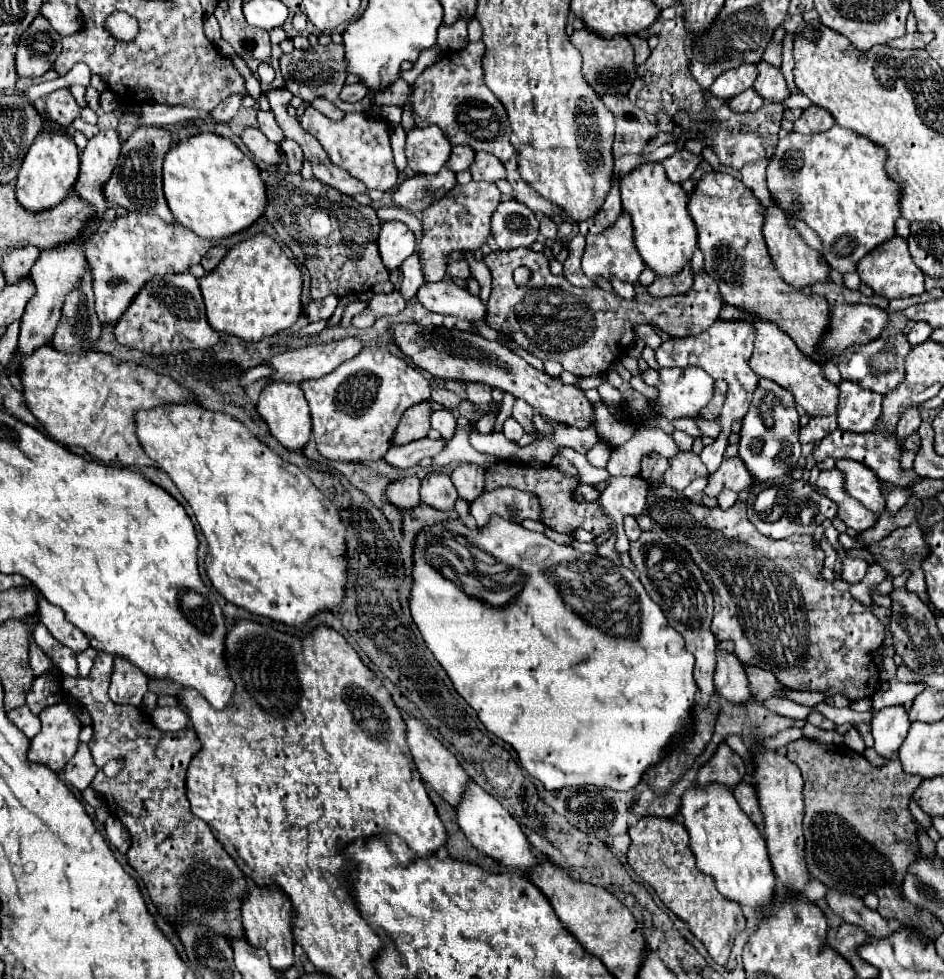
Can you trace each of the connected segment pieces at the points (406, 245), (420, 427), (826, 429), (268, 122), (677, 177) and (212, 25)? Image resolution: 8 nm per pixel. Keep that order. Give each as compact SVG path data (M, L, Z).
M387 221L381 225L377 245L387 269L401 267L401 263L411 253L415 253L415 237L409 231L409 227L399 221Z
M421 401L421 403L409 407L397 425L397 433L393 437L393 443L405 445L405 443L423 439L431 429L431 425L429 425L431 413L433 413L433 407L429 401Z
M811 417L805 427L801 427L799 441L801 443L819 443L823 437L827 437L831 431L837 429L837 417Z
M269 109L269 111L259 111L259 113L257 113L257 121L259 121L261 133L263 133L269 141L281 143L283 133L281 133L281 129L279 129L279 125L277 125L277 121L275 121L271 109Z
M677 149L677 153L669 159L665 159L661 165L667 171L667 177L673 183L683 183L687 179L691 179L695 167L701 163L701 157L695 157L693 153L685 151L685 149Z
M209 15L205 17L205 37L215 45L221 41L221 29L215 17L209 17Z

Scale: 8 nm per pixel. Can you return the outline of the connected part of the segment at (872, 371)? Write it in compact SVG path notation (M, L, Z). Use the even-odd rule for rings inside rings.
M901 333L891 337L879 337L865 345L853 345L841 351L839 371L841 375L845 375L845 369L849 371L851 353L861 353L865 357L869 371L863 379L857 379L857 383L865 389L887 395L905 379L905 357L909 355L909 351L911 345L907 337Z

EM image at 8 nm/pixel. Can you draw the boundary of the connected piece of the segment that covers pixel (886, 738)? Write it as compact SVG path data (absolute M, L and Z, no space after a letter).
M903 705L883 707L881 711L873 711L871 733L875 739L875 751L883 757L891 757L897 753L901 741L907 737L909 717Z

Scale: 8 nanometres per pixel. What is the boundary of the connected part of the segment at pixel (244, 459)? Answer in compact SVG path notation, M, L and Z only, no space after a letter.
M187 403L187 405L159 405L153 407L149 411L139 411L135 413L135 425L137 425L137 439L143 447L143 451L157 463L159 469L163 469L171 481L177 485L177 489L181 491L181 495L185 497L185 501L189 503L189 507L195 513L195 519L201 527L201 533L207 539L207 559L205 559L205 571L207 577L211 579L213 587L231 603L269 617L273 621L283 621L287 625L303 625L309 617L313 617L319 611L331 609L341 605L343 599L343 585L345 585L345 571L347 571L347 561L345 561L345 529L343 523L339 519L337 507L331 503L331 499L327 499L313 483L311 479L293 463L287 463L285 459L281 459L277 453L273 453L269 447L265 447L237 417L223 413L223 411L211 411L205 409L201 405L195 403Z

